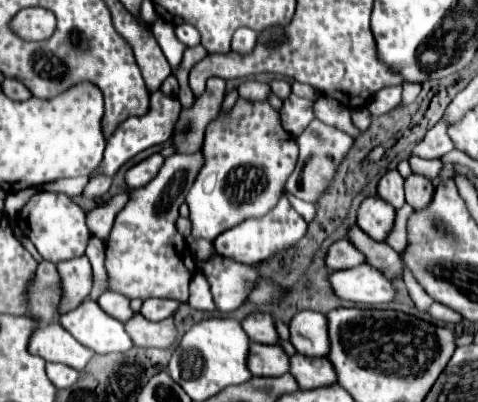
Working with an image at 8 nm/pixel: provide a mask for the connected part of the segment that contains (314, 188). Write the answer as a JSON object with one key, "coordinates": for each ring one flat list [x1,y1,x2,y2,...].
{"coordinates":[[316,119,316,127,308,127,304,131,304,135,298,137,300,159,298,159,298,165,296,165,294,173,286,181,286,191,292,193,294,197,302,199,302,201,316,203,320,199,320,195,332,183,332,179,336,175,336,169,340,167,340,163,348,155,352,143,354,143,354,139,350,139,350,135,346,135,344,131,338,131,338,129,334,129,334,127]]}

